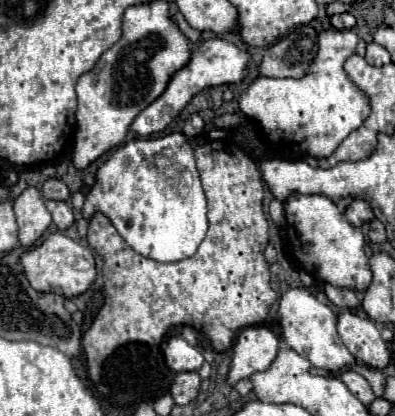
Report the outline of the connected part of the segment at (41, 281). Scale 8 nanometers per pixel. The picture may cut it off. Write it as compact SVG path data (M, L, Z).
M53 232L43 240L39 246L27 250L21 254L21 264L25 270L25 276L29 284L37 292L53 292L65 298L73 298L83 294L95 280L97 270L95 270L95 258L93 252L87 246L81 246L79 242L67 238L61 232Z

